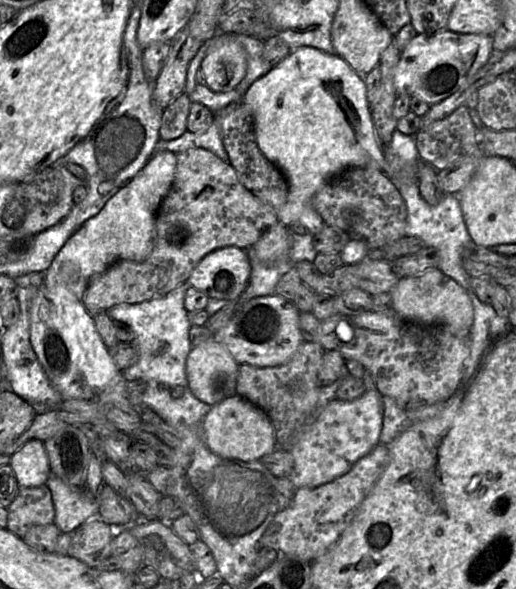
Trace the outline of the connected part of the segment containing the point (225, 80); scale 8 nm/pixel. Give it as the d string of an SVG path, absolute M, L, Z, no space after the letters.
M217 31L206 43L206 54L200 65L204 84L216 92L235 89L244 79L247 56L243 46L236 39L237 33Z

